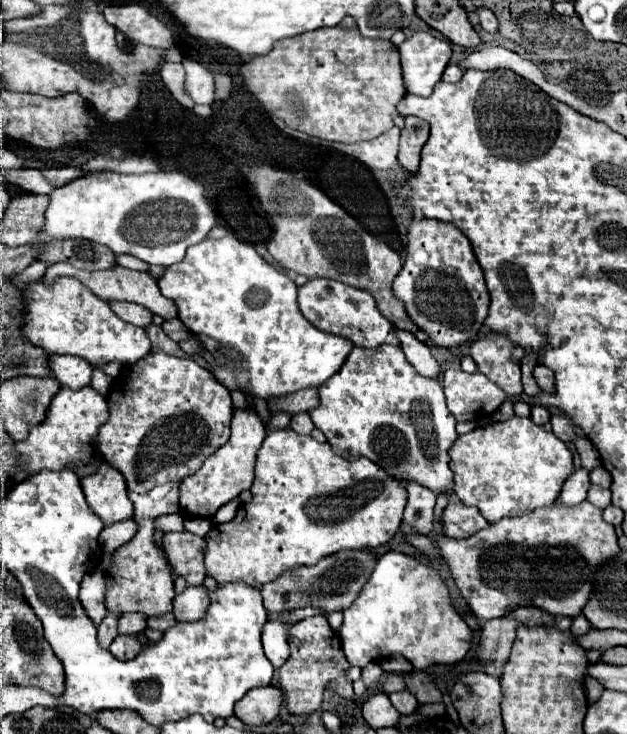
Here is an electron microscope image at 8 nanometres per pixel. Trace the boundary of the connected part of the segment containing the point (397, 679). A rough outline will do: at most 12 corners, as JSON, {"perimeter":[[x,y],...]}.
{"perimeter":[[399,674],[387,678],[383,690],[387,694],[405,690],[405,678]]}

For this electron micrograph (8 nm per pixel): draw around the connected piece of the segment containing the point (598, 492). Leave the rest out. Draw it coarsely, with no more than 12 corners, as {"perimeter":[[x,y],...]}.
{"perimeter":[[591,486],[587,500],[597,508],[611,504],[611,490]]}

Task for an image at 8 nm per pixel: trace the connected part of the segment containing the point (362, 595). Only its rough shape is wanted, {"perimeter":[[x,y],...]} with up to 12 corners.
{"perimeter":[[391,550],[339,638],[351,666],[463,660],[473,632],[437,572]]}

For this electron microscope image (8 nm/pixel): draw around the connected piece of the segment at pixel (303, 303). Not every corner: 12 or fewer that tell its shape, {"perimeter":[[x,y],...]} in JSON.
{"perimeter":[[327,278],[299,288],[301,314],[353,346],[399,346],[365,290]]}

